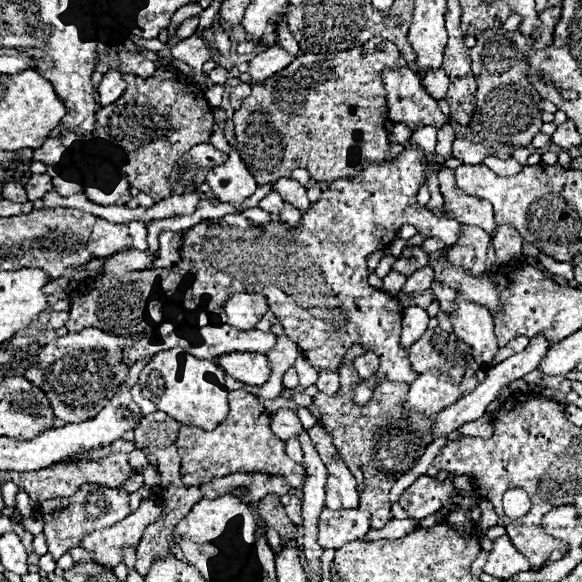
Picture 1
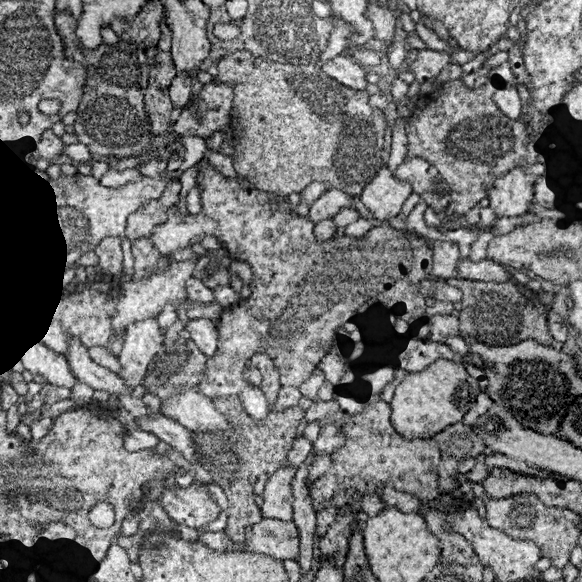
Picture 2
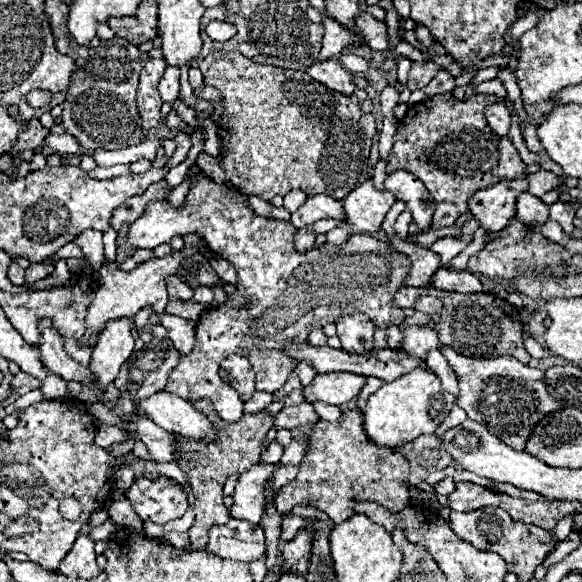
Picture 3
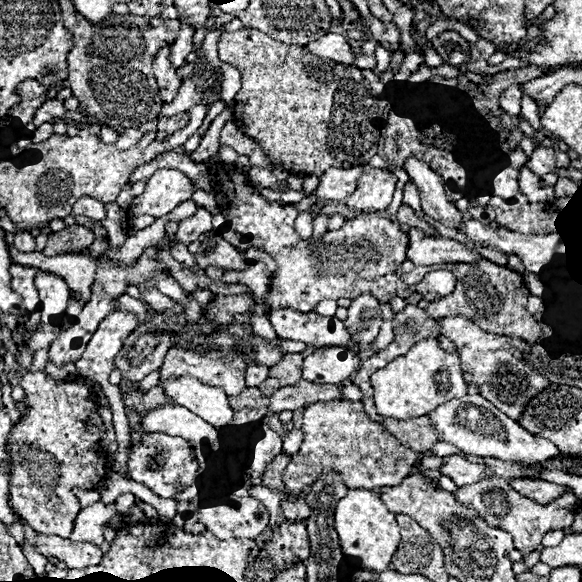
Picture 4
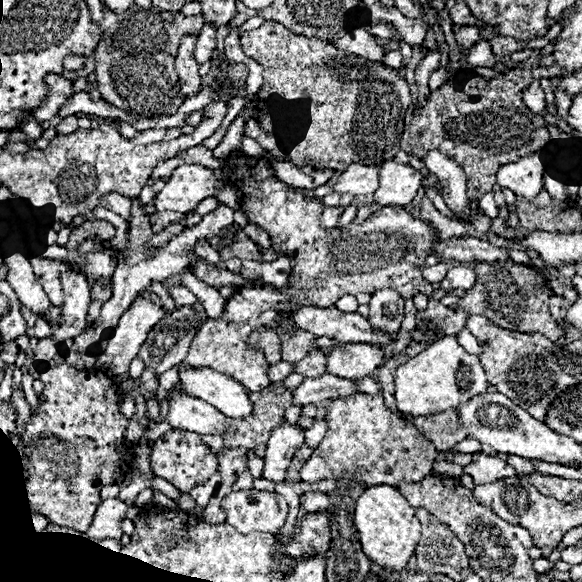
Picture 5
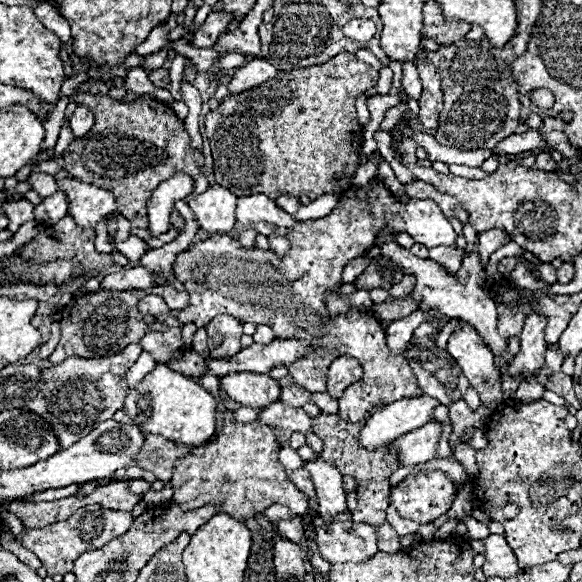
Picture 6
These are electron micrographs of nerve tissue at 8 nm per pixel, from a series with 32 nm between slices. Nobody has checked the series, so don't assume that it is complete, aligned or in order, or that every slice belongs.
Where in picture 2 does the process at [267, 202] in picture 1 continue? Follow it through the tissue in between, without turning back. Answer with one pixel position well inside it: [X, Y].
[346, 216]

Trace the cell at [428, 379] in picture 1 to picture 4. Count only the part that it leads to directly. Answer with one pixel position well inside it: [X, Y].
[211, 403]

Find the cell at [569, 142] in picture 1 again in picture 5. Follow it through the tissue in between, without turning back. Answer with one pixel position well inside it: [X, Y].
[60, 89]

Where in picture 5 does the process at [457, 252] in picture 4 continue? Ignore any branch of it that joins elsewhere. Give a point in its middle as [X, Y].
[470, 249]

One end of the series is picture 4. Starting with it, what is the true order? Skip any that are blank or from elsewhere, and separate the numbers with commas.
4, 5, 6, 3, 2, 1

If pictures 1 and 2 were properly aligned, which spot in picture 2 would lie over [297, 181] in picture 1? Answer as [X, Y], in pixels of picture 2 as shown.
[320, 192]

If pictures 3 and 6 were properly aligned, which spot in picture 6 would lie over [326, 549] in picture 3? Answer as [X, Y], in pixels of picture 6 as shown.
[255, 549]

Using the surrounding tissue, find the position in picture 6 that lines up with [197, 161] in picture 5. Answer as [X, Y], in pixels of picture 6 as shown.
[416, 194]

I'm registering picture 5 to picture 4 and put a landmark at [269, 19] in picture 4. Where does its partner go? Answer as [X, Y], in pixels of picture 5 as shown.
[293, 14]

